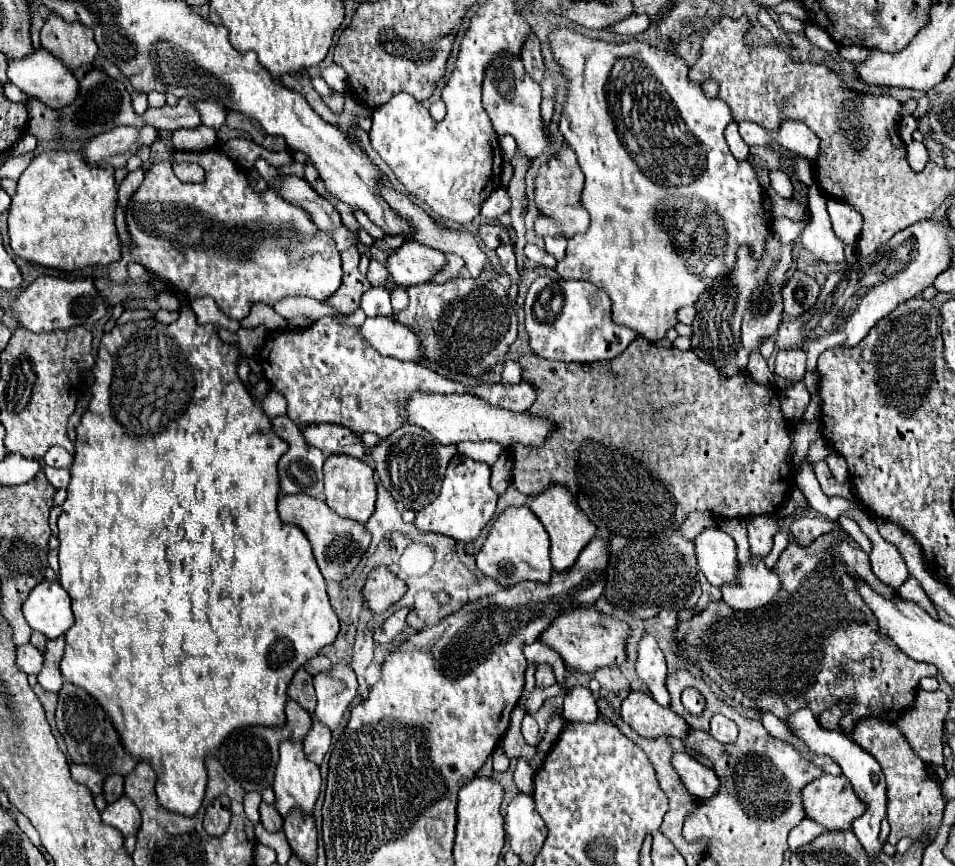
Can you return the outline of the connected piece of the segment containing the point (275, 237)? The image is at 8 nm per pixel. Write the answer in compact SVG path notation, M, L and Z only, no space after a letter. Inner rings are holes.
M220 149L194 153L174 151L172 161L154 163L146 171L142 185L128 203L126 225L132 241L122 243L120 263L108 267L112 283L126 283L126 263L140 263L188 301L210 295L216 305L236 321L242 321L254 303L274 307L274 303L284 297L310 297L316 301L326 301L340 287L342 263L332 235L324 231L316 233L310 217L300 211L300 207L290 207L290 203L278 199L274 191L268 189L266 193L254 193L246 181L244 171L234 165ZM172 163L198 163L206 171L204 181L182 183L174 175Z

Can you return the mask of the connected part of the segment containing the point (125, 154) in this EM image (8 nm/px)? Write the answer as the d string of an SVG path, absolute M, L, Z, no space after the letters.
M118 127L94 137L82 153L90 167L120 169L140 145L152 145L156 139L158 131L154 131L154 127L142 127L142 131Z

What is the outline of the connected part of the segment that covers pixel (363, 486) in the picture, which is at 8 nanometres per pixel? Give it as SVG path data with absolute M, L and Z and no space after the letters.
M332 455L324 461L324 499L326 505L340 517L366 523L374 511L376 503L376 483L374 471L362 459L350 455Z

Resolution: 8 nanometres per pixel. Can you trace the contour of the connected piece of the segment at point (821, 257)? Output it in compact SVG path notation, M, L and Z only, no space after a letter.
M810 185L808 225L800 233L800 243L822 263L846 263L844 245L836 239L826 213L826 197L818 185Z

